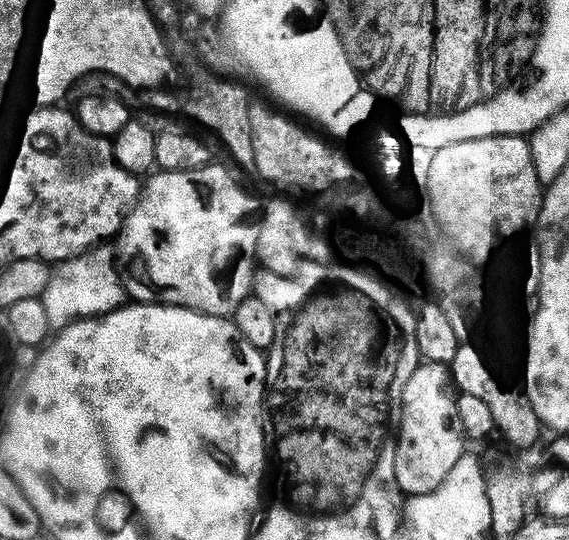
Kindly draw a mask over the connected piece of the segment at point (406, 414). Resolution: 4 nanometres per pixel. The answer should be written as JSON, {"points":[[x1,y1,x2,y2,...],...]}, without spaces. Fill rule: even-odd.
{"points":[[425,361,411,373,403,389,401,424,395,449,395,481,402,496,431,493,443,477,455,469,455,461,466,454,467,436,460,423,458,396,448,366]]}

